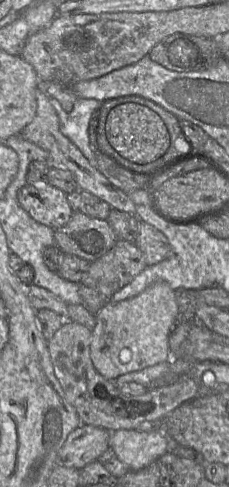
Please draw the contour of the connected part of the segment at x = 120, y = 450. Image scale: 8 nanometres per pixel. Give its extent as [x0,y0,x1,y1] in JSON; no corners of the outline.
[109,429,168,470]

